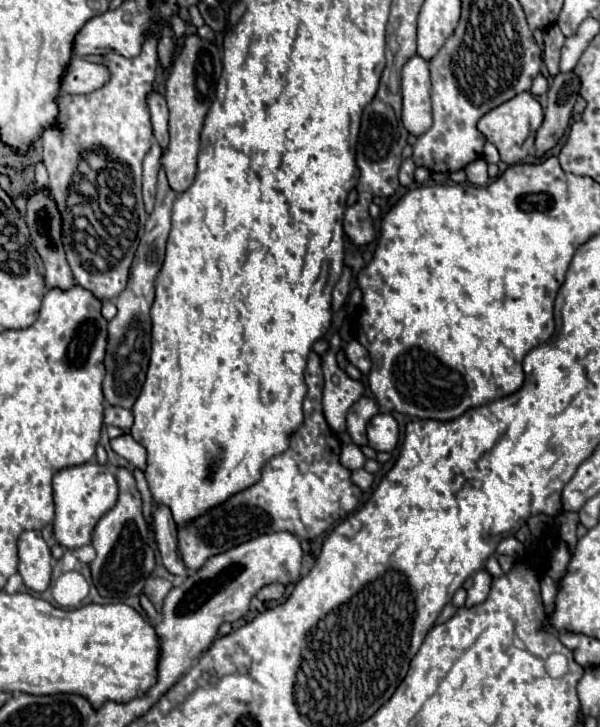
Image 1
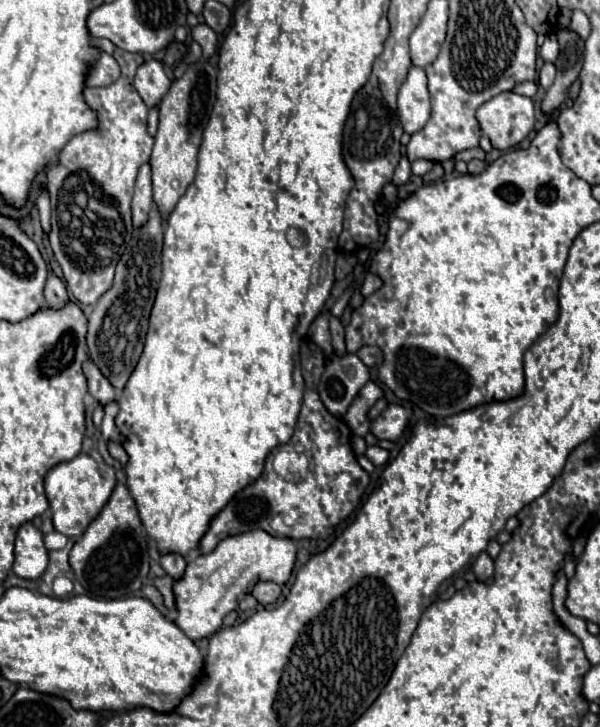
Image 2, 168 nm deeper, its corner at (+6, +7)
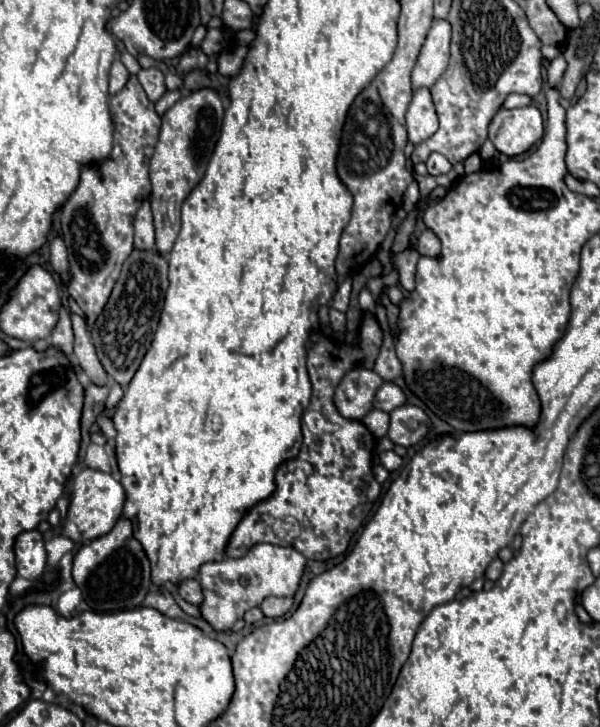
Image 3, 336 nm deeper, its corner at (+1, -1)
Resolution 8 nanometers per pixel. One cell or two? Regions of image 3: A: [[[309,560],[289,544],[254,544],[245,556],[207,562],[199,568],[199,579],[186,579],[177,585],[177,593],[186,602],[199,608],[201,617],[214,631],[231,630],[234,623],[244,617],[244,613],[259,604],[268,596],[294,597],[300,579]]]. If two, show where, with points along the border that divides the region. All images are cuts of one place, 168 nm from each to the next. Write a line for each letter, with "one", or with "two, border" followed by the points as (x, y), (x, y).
A: two, border (199, 579), (202, 599), (197, 606)

